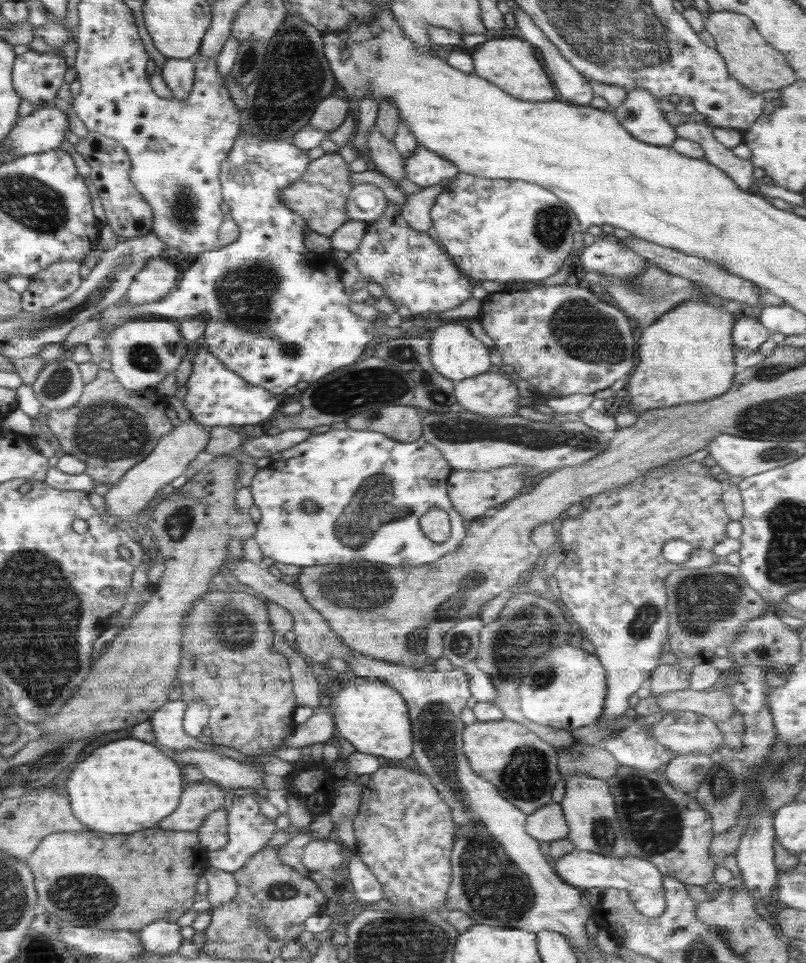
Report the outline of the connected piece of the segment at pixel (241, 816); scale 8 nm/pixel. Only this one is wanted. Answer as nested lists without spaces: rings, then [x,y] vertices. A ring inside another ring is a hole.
[[[253,794],[241,797],[231,796],[226,806],[228,842],[222,849],[210,851],[208,866],[233,873],[242,868],[253,854],[260,851],[276,832],[276,824],[268,821],[259,810],[259,804]]]

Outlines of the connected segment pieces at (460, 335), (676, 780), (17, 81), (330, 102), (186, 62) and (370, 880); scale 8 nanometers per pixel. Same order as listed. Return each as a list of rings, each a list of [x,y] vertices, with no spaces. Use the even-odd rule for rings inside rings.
[[[456,320],[439,324],[430,340],[431,343],[428,348],[430,362],[434,365],[436,372],[443,377],[453,381],[461,381],[484,374],[492,368],[488,347],[474,338],[466,324],[460,324]]]
[[[693,753],[676,755],[663,773],[667,780],[682,792],[695,791],[712,768],[710,755]]]
[[[29,50],[18,56],[17,64],[14,64],[14,89],[33,103],[34,110],[51,106],[68,69],[60,52]]]
[[[336,90],[316,105],[308,125],[330,134],[344,122],[352,107],[346,96]]]
[[[166,58],[166,62],[159,72],[176,99],[186,99],[190,95],[195,75],[193,58]]]
[[[355,853],[348,865],[348,876],[354,888],[354,894],[362,902],[378,902],[384,898],[382,894],[382,884],[378,882],[376,876],[366,868],[362,858]]]

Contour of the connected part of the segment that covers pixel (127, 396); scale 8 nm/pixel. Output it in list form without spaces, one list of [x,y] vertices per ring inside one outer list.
[[[99,370],[92,382],[84,385],[82,394],[68,410],[50,410],[47,412],[46,424],[51,434],[55,434],[64,453],[72,454],[86,463],[85,474],[97,484],[108,486],[122,480],[131,468],[146,459],[154,450],[160,437],[170,433],[174,426],[166,416],[169,399],[157,394],[155,389],[130,390],[114,376],[110,370]]]

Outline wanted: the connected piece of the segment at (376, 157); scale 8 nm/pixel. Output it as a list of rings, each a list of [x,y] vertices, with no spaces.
[[[376,124],[372,125],[370,133],[366,135],[366,142],[368,142],[368,150],[370,150],[371,167],[392,177],[396,181],[396,185],[400,185],[402,178],[406,178],[406,170],[402,155],[394,143],[382,135],[382,131]]]

